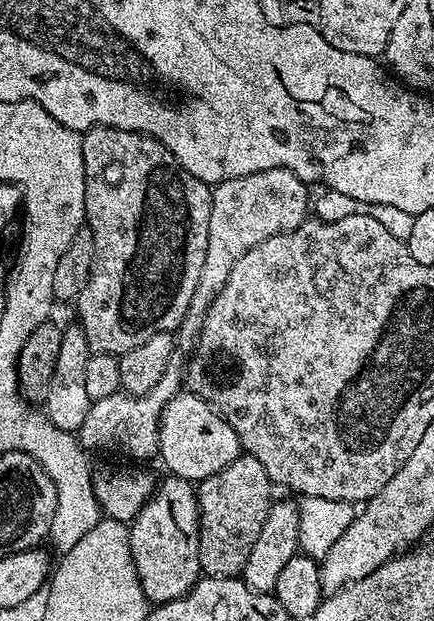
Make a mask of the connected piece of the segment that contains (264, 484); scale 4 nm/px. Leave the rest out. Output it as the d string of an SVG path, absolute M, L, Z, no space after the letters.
M247 452L241 453L222 472L214 472L214 476L204 478L196 486L196 503L200 505L200 568L209 578L235 578L246 568L246 560L254 547L258 534L267 520L274 503L274 484L268 478L266 468L254 460Z

